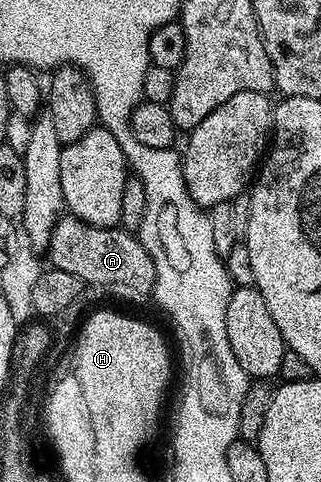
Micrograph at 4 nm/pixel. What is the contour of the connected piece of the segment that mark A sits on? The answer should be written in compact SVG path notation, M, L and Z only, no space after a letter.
M71 216L61 217L46 251L51 265L81 278L89 287L101 286L128 302L144 302L156 289L154 260L135 233L114 226L91 226Z

